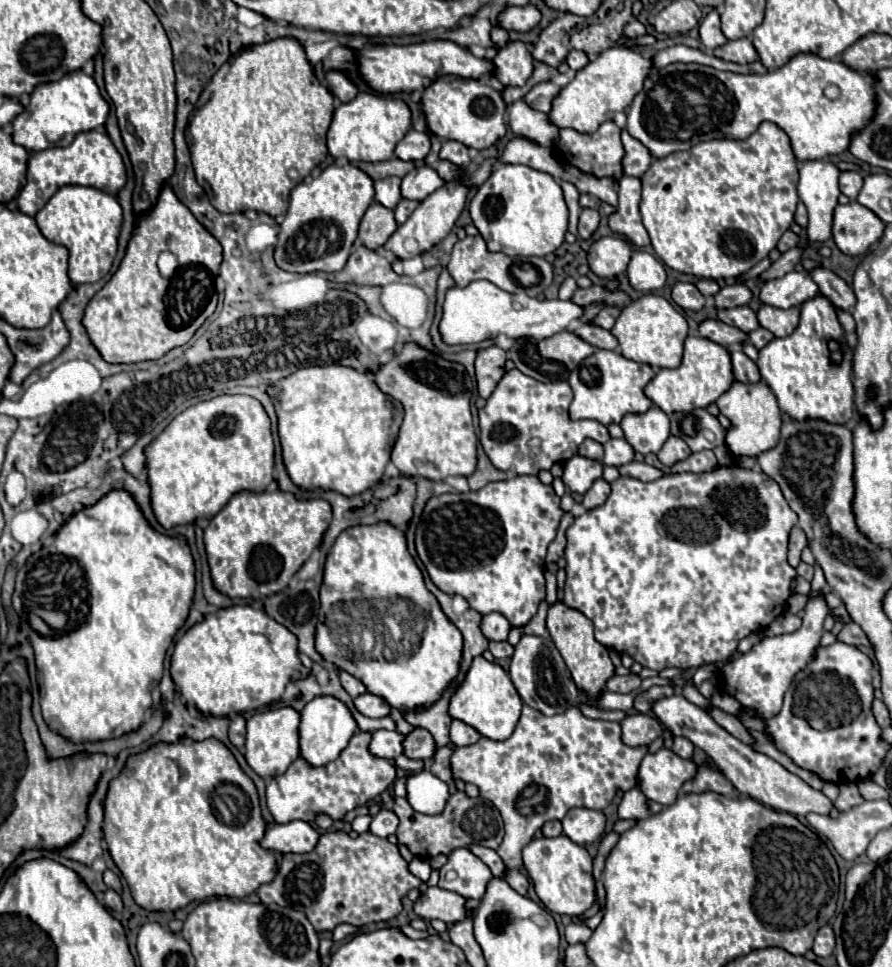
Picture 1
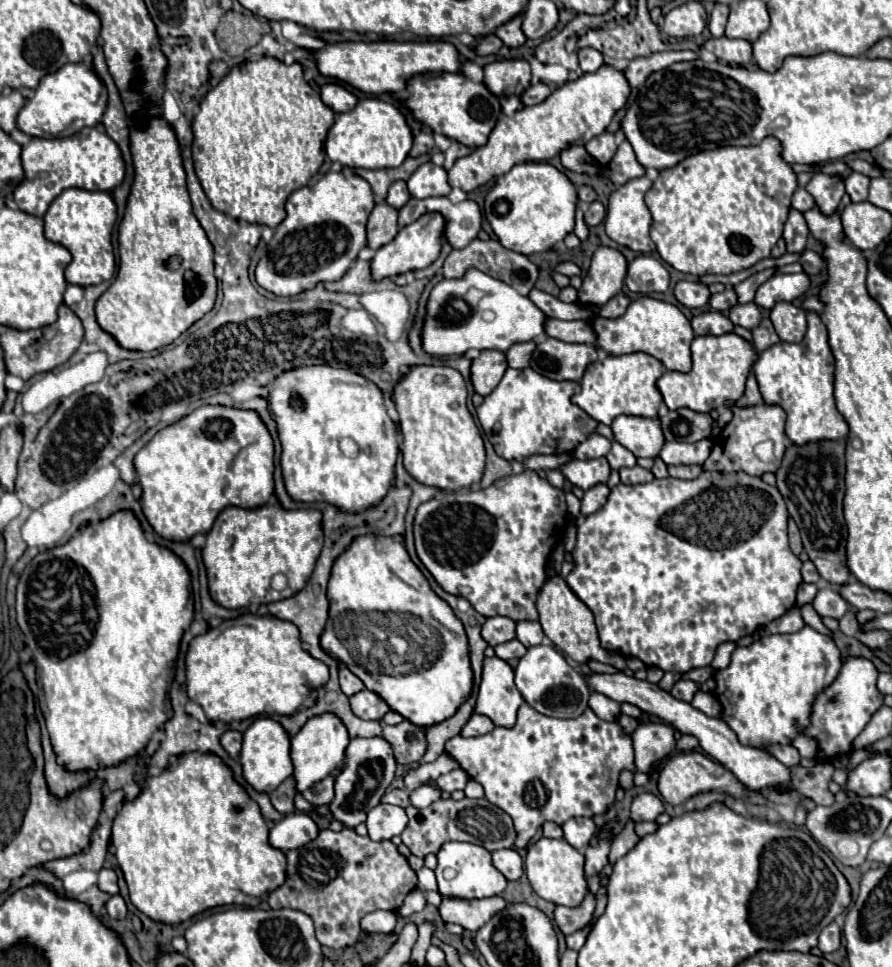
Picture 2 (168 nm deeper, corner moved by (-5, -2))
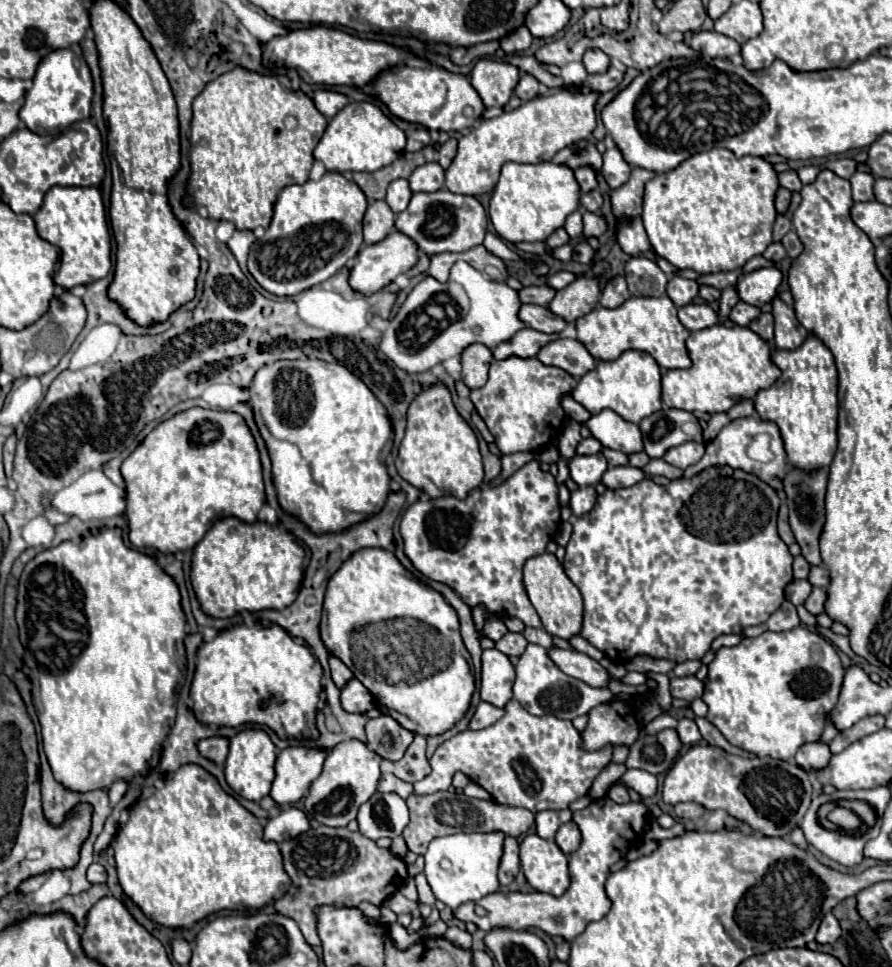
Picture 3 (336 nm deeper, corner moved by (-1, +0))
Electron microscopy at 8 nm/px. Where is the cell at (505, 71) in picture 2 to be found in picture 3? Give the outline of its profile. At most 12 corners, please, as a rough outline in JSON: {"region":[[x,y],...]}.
{"region":[[478,60],[470,82],[486,108],[502,108],[518,80],[518,66]]}

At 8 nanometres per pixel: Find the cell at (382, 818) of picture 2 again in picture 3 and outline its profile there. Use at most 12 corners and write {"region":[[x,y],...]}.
{"region":[[376,792],[360,806],[370,840],[401,835],[408,824],[398,794]]}

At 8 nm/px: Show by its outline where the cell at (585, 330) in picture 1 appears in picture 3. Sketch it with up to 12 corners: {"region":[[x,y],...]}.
{"region":[[524,304],[520,320],[544,334],[560,334],[568,322],[544,306]]}

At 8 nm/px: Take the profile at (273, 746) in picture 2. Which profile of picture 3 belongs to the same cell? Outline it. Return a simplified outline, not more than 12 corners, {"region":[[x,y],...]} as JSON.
{"region":[[258,728],[230,740],[226,782],[258,802],[276,778],[276,746]]}

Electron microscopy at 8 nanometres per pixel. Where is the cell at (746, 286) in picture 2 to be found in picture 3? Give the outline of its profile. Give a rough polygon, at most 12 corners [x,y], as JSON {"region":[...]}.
{"region":[[736,286],[722,290],[720,314],[726,318],[730,308],[740,302]]}

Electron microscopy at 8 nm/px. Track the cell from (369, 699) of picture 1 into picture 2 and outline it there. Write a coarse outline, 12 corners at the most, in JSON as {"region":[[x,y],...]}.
{"region":[[370,690],[350,698],[362,720],[380,720],[390,708]]}

